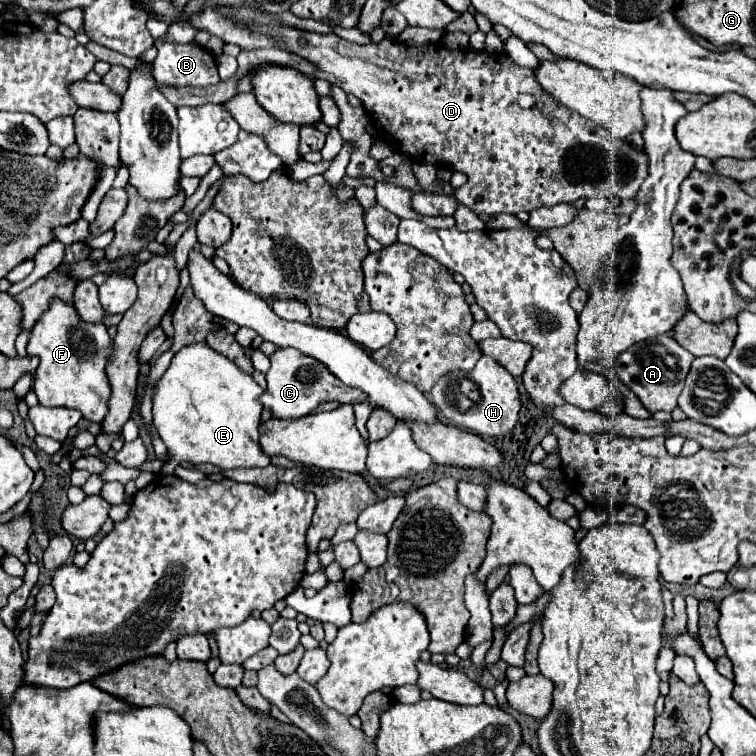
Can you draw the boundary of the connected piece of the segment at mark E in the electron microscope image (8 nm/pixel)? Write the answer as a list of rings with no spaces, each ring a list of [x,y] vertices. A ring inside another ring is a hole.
[[[198,342],[198,344],[190,344],[190,346],[184,346],[180,352],[176,352],[174,354],[174,358],[172,358],[172,362],[170,362],[170,366],[168,366],[168,370],[162,374],[162,378],[154,384],[154,394],[152,394],[152,416],[154,416],[154,426],[156,426],[156,430],[158,430],[158,434],[160,434],[160,438],[164,440],[164,444],[168,446],[168,452],[172,454],[172,458],[170,458],[170,462],[162,468],[162,474],[174,474],[174,468],[180,464],[180,462],[184,462],[184,460],[188,460],[188,462],[192,462],[192,464],[204,464],[204,462],[210,462],[210,464],[214,464],[214,466],[220,466],[220,468],[264,468],[264,466],[268,466],[270,464],[270,458],[268,456],[264,456],[264,452],[260,452],[260,444],[258,444],[258,426],[260,426],[260,412],[262,412],[262,402],[260,402],[260,396],[262,396],[262,388],[254,382],[254,378],[252,378],[252,374],[248,374],[248,372],[244,372],[244,370],[240,370],[230,358],[226,358],[224,354],[220,354],[220,352],[216,352],[216,350],[212,350],[206,342]]]

